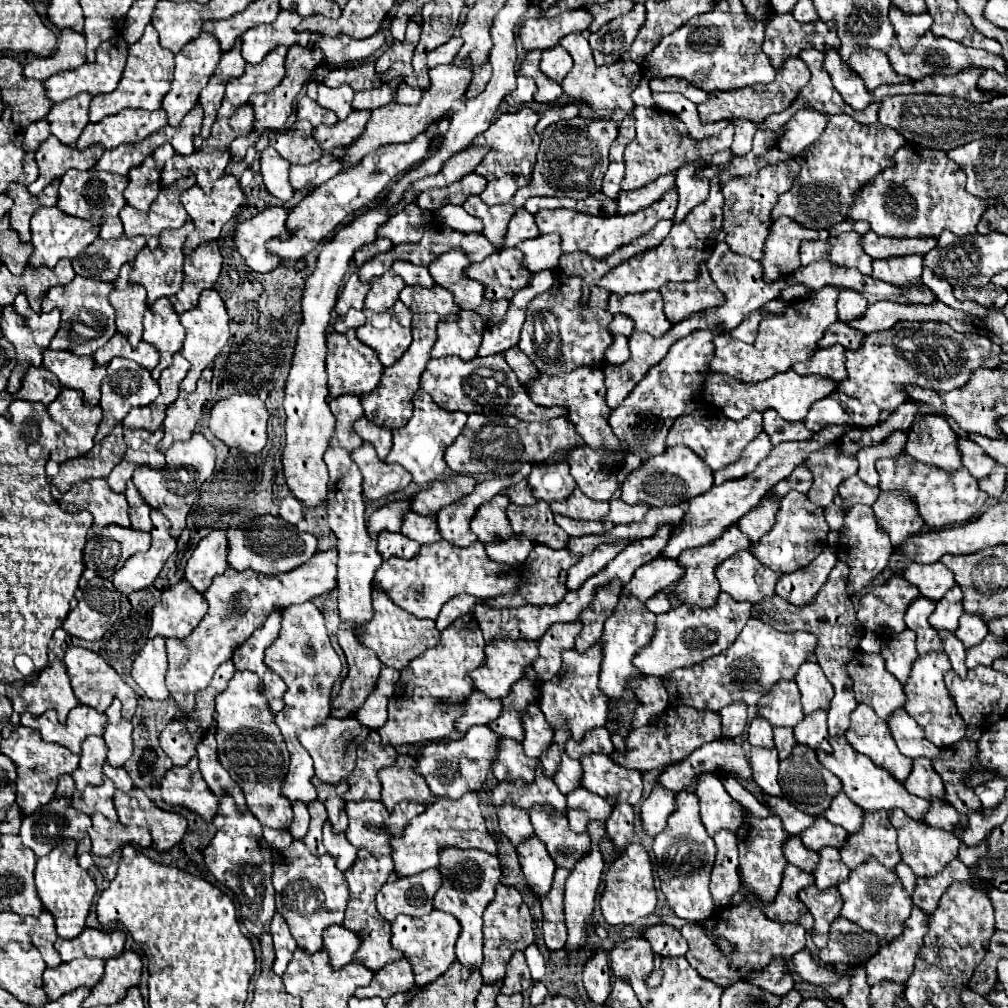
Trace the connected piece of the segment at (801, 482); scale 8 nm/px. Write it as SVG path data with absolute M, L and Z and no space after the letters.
M798 464L788 478L784 478L782 482L778 482L778 484L772 488L772 492L774 492L774 496L778 496L778 500L780 500L780 498L782 498L786 492L790 492L790 490L798 490L798 492L804 492L804 494L806 494L806 492L810 490L810 486L812 486L812 474L810 474L808 466L806 466L806 464Z

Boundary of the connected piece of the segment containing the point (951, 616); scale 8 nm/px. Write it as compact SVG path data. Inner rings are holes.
M958 584L954 588L950 588L950 592L946 592L946 596L942 600L938 600L936 610L930 614L930 624L936 630L950 630L956 632L958 628L958 618L964 614L962 608L962 590L958 588Z

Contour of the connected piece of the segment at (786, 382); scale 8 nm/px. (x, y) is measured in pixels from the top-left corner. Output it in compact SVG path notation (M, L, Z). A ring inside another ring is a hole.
M708 370L706 380L704 380L704 398L706 402L714 404L724 412L726 418L730 420L742 420L750 412L766 412L768 408L774 408L782 418L790 422L798 422L806 418L806 412L816 400L826 398L830 392L834 392L838 382L826 380L822 376L800 376L794 370L786 370L778 376L772 376L766 382L754 382L754 384L742 384L726 374L712 372Z

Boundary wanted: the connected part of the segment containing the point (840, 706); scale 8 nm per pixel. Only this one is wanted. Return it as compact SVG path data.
M836 562L832 572L828 574L826 584L818 590L816 598L806 606L794 606L794 604L786 602L780 596L772 596L770 600L766 598L766 600L752 606L752 616L754 618L778 628L780 632L798 632L796 628L808 628L804 632L810 632L810 634L814 634L818 638L814 656L818 658L820 668L824 670L826 678L834 686L834 698L832 698L830 710L828 710L828 732L830 732L830 736L842 736L846 732L846 728L850 724L850 712L858 704L854 700L850 680L846 676L846 660L850 660L850 656L854 656L854 652L858 650L860 638L864 636L864 628L860 626L860 622L856 618L854 604L852 604L850 594L846 590L848 574L850 572L848 572L846 564Z

